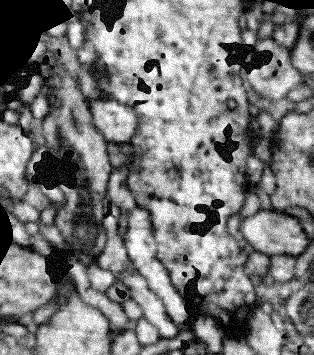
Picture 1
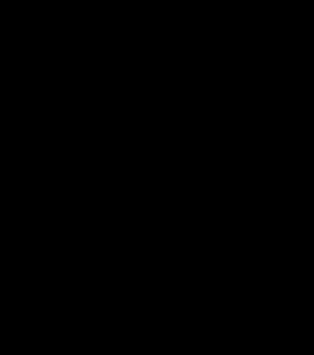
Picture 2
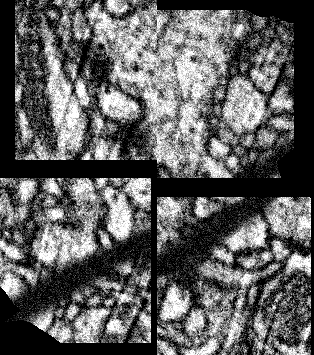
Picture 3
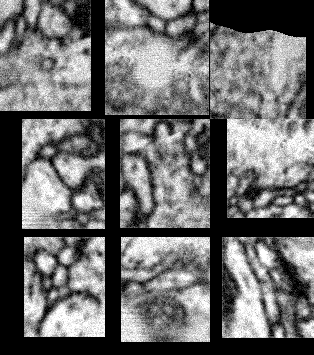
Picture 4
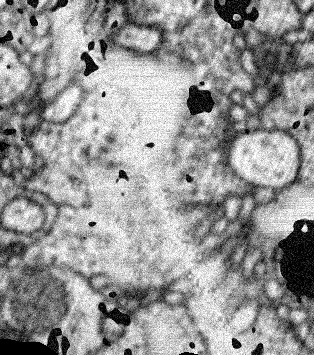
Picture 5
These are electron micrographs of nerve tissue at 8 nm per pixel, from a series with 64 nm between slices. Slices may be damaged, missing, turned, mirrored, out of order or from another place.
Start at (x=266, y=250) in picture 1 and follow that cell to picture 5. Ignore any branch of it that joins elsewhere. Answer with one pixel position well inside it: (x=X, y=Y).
(x=263, y=158)

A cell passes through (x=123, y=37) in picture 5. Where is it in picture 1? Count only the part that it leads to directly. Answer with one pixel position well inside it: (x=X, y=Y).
(x=116, y=122)

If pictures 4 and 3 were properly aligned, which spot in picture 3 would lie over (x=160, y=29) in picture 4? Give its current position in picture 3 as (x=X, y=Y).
(x=231, y=258)

